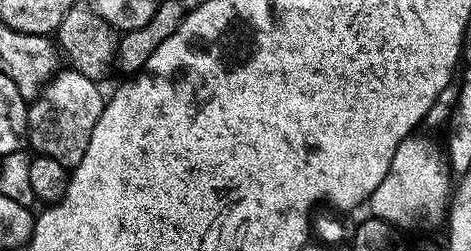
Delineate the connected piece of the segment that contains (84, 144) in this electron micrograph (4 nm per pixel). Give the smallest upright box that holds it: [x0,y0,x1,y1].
[27,70,105,170]

